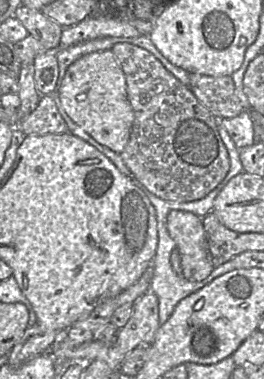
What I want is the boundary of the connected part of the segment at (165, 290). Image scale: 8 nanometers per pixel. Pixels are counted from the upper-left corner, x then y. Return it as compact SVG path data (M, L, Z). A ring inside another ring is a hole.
M57 108L59 114L61 115L62 119L66 123L67 127L69 128L70 133L73 136L76 136L94 148L96 148L100 153L102 153L105 157L107 157L114 165L115 167L124 175L127 177L129 181L131 181L137 188L139 188L149 199L150 203L154 207L155 214L156 214L156 222L157 222L157 232L158 232L158 244L157 244L157 250L156 255L153 259L153 277L150 283L149 291L154 293L158 298L158 319L159 319L159 326L164 324L172 315L176 305L185 297L189 296L190 294L200 290L204 286L207 285L207 279L204 279L202 281L198 282L192 282L187 279L185 279L183 276L178 276L177 273L174 271L170 256L172 251L176 248L176 244L174 240L170 237L168 230L167 230L167 216L168 214L173 211L188 211L191 212L200 218L203 218L206 214L208 214L212 209L214 205L214 201L219 194L219 192L223 189L223 187L228 183L228 181L233 178L234 176L240 174L243 171L243 167L239 158L239 150L235 146L234 142L230 138L229 134L225 130L225 128L220 124L220 120L216 119L217 124L217 131L220 135L220 138L222 142L224 143L229 158L230 158L230 169L228 171L228 174L223 179L223 181L214 188L210 193L208 193L204 198L196 201L191 202L174 202L174 201L165 201L153 193L151 193L138 179L137 177L127 168L127 166L122 161L119 154L113 152L112 150L108 149L107 147L99 144L97 141L95 141L89 134L87 134L82 128L80 128L75 122L71 120L71 118L66 114L65 110L63 108Z

